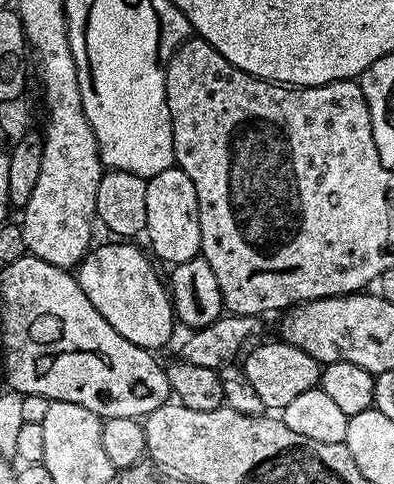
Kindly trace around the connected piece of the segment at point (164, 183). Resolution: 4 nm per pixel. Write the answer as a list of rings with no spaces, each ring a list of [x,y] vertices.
[[[172,168],[165,172],[157,172],[157,176],[147,179],[145,192],[145,208],[147,209],[147,229],[145,238],[151,241],[150,253],[156,259],[174,264],[200,257],[201,220],[197,204],[197,188],[193,188],[193,180],[185,176],[185,172]]]

